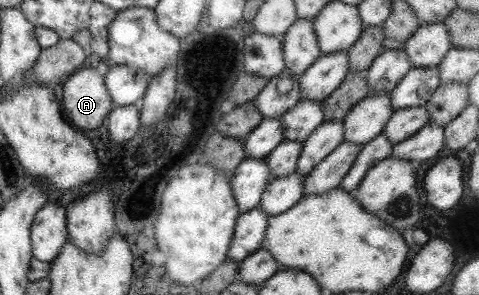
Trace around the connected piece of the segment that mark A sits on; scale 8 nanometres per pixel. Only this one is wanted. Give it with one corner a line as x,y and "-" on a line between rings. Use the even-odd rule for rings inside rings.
85,64
62,81
62,94
62,114
66,120
80,132
81,128
85,128
85,130
97,128
99,124
102,124
102,122
106,120
110,112
109,105
112,101
105,88
104,78
101,78
93,68

